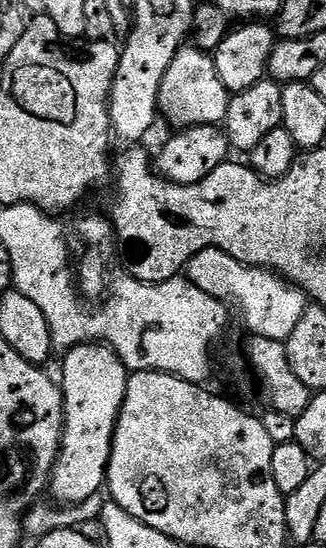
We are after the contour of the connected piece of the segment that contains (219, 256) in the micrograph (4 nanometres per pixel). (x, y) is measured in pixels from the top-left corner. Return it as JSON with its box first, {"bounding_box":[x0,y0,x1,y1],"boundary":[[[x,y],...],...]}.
{"bounding_box":[186,249,310,342],"boundary":[[[221,249],[198,251],[198,255],[190,259],[186,276],[194,287],[206,291],[206,295],[232,307],[237,305],[248,324],[249,334],[257,337],[286,342],[310,304],[308,294],[291,285],[280,274],[271,269],[260,269],[257,265],[238,263],[238,259],[226,255],[226,251]]]}

